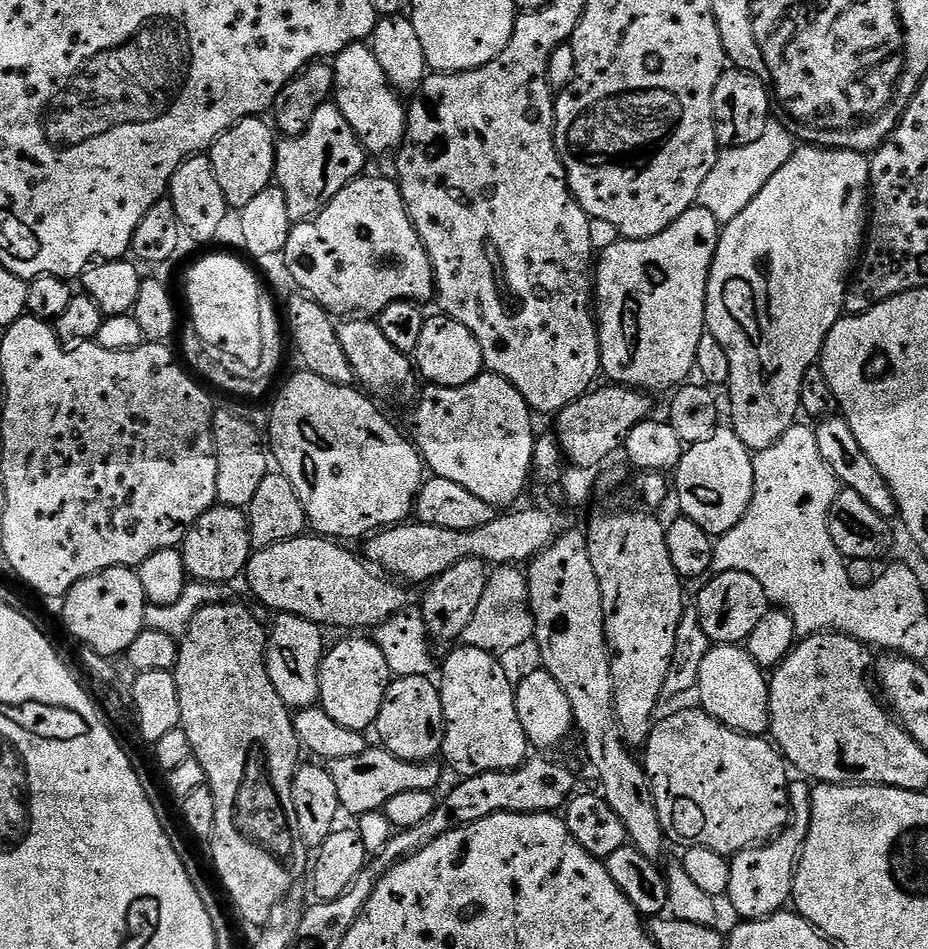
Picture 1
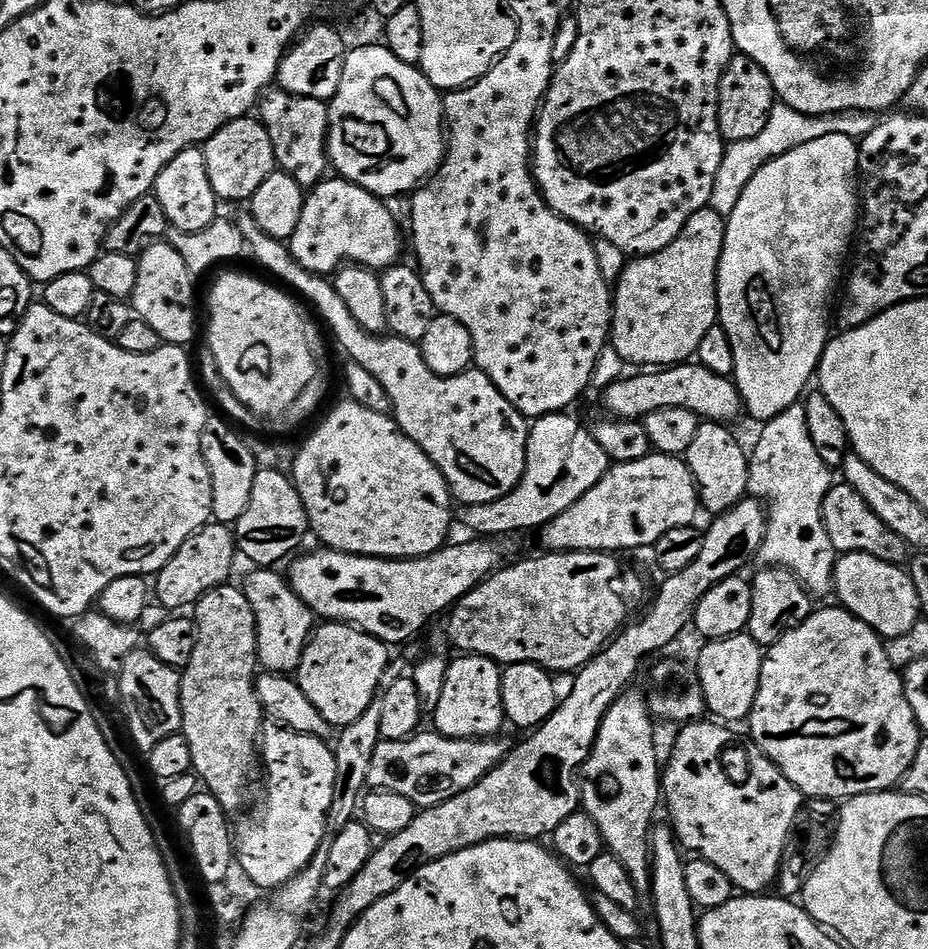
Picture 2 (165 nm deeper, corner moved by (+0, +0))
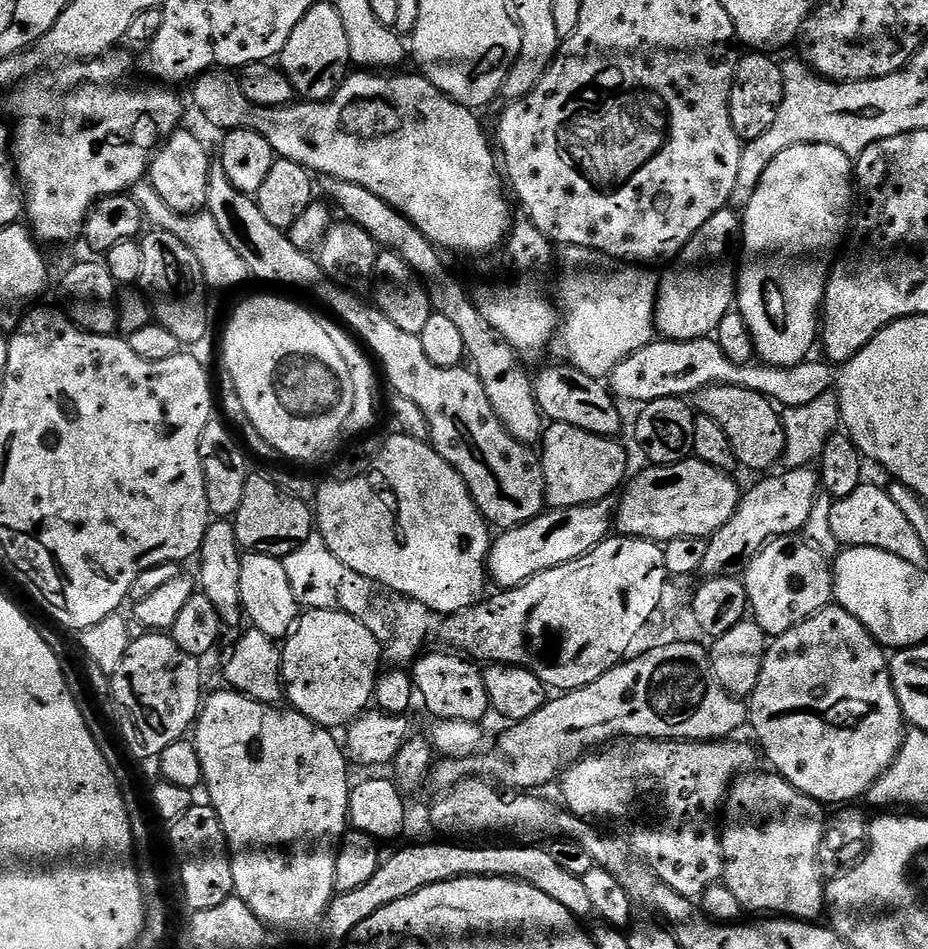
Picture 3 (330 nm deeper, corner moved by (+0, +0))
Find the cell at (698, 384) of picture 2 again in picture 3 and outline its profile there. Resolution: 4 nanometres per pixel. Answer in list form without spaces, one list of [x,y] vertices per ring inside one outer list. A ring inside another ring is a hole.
[[[711,384],[695,393],[694,408],[699,415],[714,418],[714,422],[722,426],[722,431],[726,438],[730,438],[732,448],[736,451],[736,462],[741,469],[749,468],[752,472],[760,472],[756,474],[764,474],[783,461],[784,418],[768,397],[742,386]]]

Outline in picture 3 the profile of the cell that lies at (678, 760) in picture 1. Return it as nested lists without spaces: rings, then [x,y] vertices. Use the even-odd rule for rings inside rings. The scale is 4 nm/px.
[[[749,770],[737,776],[722,809],[722,883],[734,893],[734,898],[738,898],[741,909],[760,912],[756,914],[779,914],[805,922],[819,921],[819,916],[823,917],[826,912],[826,875],[820,869],[820,846],[824,843],[826,827],[825,809],[819,800],[811,800],[775,771],[760,771]]]

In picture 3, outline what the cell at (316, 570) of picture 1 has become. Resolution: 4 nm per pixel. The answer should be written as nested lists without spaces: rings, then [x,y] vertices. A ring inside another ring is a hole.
[[[611,499],[600,500],[596,504],[583,504],[569,508],[545,510],[530,522],[520,524],[516,528],[505,528],[493,539],[492,549],[488,551],[487,570],[491,583],[501,589],[516,588],[525,584],[534,574],[542,574],[542,570],[554,570],[554,566],[562,566],[566,562],[574,562],[582,558],[590,550],[607,540],[614,528],[614,504]]]

